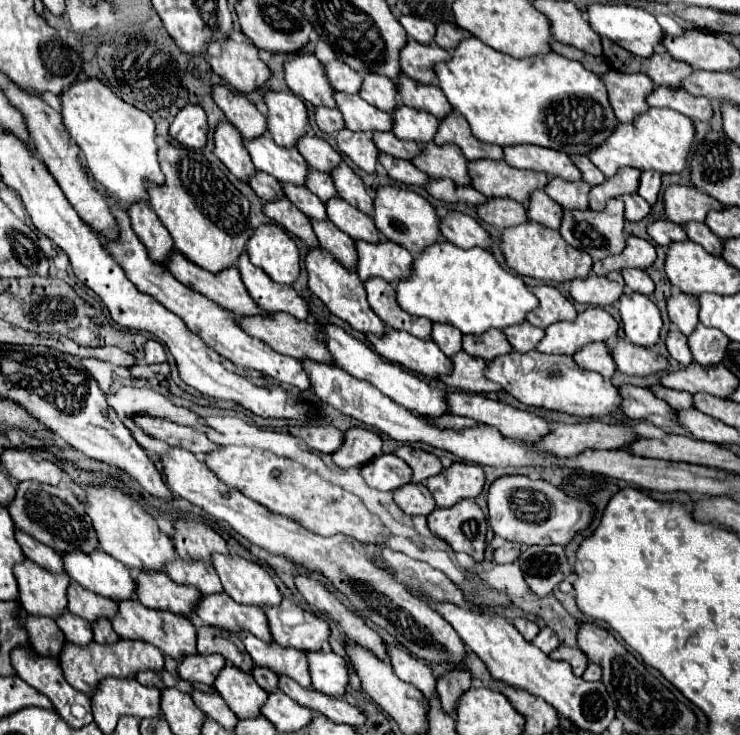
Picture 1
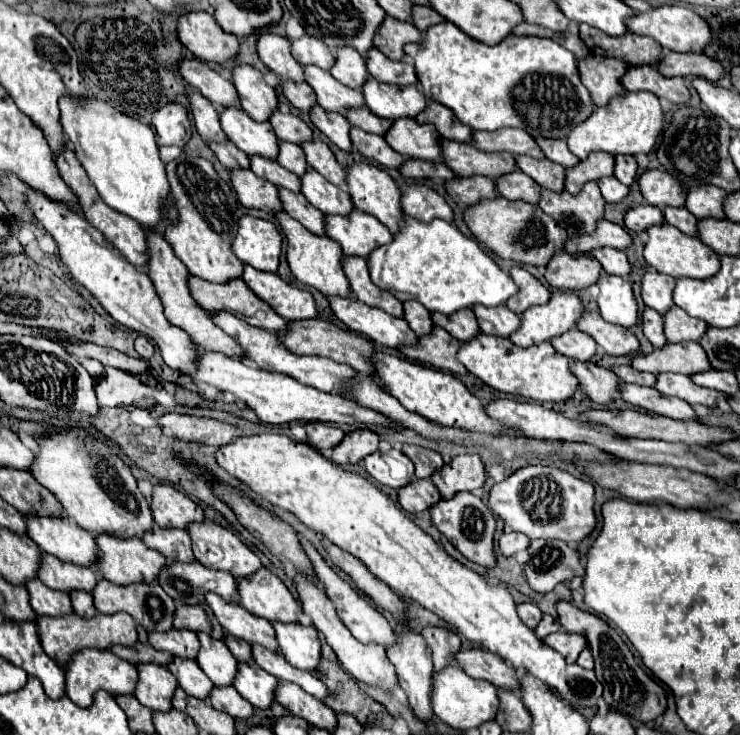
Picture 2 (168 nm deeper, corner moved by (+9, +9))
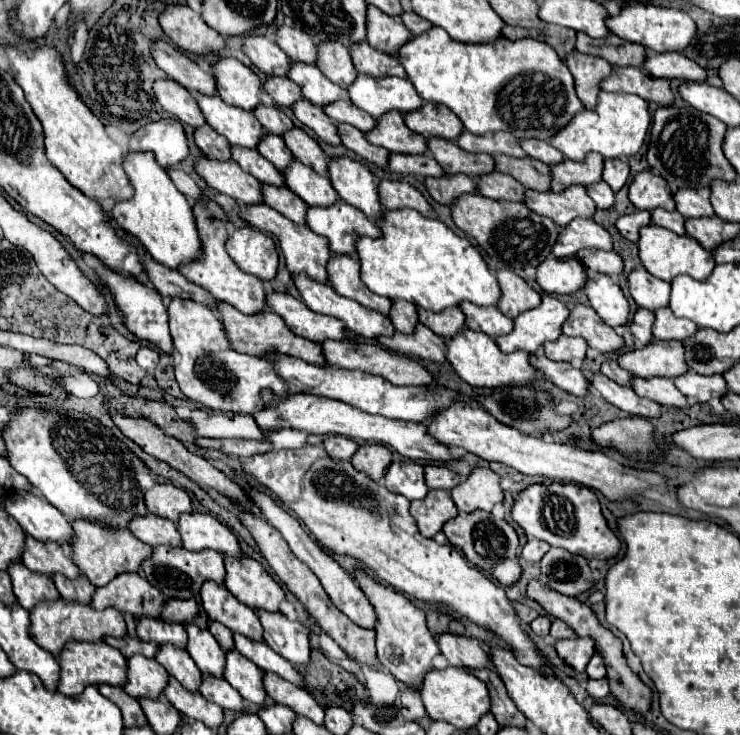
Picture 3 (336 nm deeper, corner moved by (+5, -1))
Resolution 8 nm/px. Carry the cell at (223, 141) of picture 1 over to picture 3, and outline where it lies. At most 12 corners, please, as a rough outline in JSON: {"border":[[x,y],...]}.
{"border":[[156,80],[164,110],[180,122],[206,124],[194,96],[174,80]]}

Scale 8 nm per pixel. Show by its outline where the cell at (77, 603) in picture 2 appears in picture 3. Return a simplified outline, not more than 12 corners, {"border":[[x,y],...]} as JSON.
{"border":[[86,576],[82,580],[54,578],[66,602],[90,604],[96,590]]}

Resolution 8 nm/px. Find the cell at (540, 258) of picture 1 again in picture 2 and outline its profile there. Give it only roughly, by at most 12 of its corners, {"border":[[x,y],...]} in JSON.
{"border":[[502,196],[464,222],[500,258],[546,266],[566,230],[540,206]]}

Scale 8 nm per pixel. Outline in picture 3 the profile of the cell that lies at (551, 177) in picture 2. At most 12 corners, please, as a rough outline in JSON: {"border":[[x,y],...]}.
{"border":[[494,156],[498,172],[524,188],[550,190],[552,172],[544,162]]}

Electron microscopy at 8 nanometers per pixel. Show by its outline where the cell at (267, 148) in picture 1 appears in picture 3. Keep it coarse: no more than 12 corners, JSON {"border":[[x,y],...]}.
{"border":[[196,94],[206,122],[232,146],[256,150],[266,134],[252,112]]}

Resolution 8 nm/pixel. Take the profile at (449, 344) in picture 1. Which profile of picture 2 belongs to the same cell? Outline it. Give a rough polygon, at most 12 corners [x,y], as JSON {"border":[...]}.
{"border":[[404,302],[408,326],[418,334],[432,330],[430,312],[420,302]]}

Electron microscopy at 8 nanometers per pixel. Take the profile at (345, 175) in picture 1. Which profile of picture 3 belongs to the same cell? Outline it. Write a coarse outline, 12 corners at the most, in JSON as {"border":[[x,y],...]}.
{"border":[[300,128],[286,132],[296,160],[328,176],[320,144]]}

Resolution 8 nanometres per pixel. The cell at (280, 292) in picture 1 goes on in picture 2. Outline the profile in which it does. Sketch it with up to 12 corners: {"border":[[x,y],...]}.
{"border":[[246,266],[242,280],[290,322],[316,318],[312,294]]}

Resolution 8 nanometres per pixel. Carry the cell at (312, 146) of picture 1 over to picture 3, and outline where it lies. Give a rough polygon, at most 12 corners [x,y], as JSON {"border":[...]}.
{"border":[[258,106],[254,116],[266,132],[282,136],[294,122],[274,106]]}

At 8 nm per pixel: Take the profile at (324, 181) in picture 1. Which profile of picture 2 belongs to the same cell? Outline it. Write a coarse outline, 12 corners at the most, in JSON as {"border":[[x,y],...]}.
{"border":[[278,142],[280,166],[304,174],[308,168],[302,148]]}

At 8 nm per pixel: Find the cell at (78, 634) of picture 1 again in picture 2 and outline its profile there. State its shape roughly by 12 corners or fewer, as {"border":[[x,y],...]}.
{"border":[[28,580],[30,606],[38,616],[72,612],[68,594]]}

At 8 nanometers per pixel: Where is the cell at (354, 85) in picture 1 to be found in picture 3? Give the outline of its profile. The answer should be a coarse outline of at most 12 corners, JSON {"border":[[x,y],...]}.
{"border":[[290,26],[276,32],[290,60],[316,64],[318,44]]}

